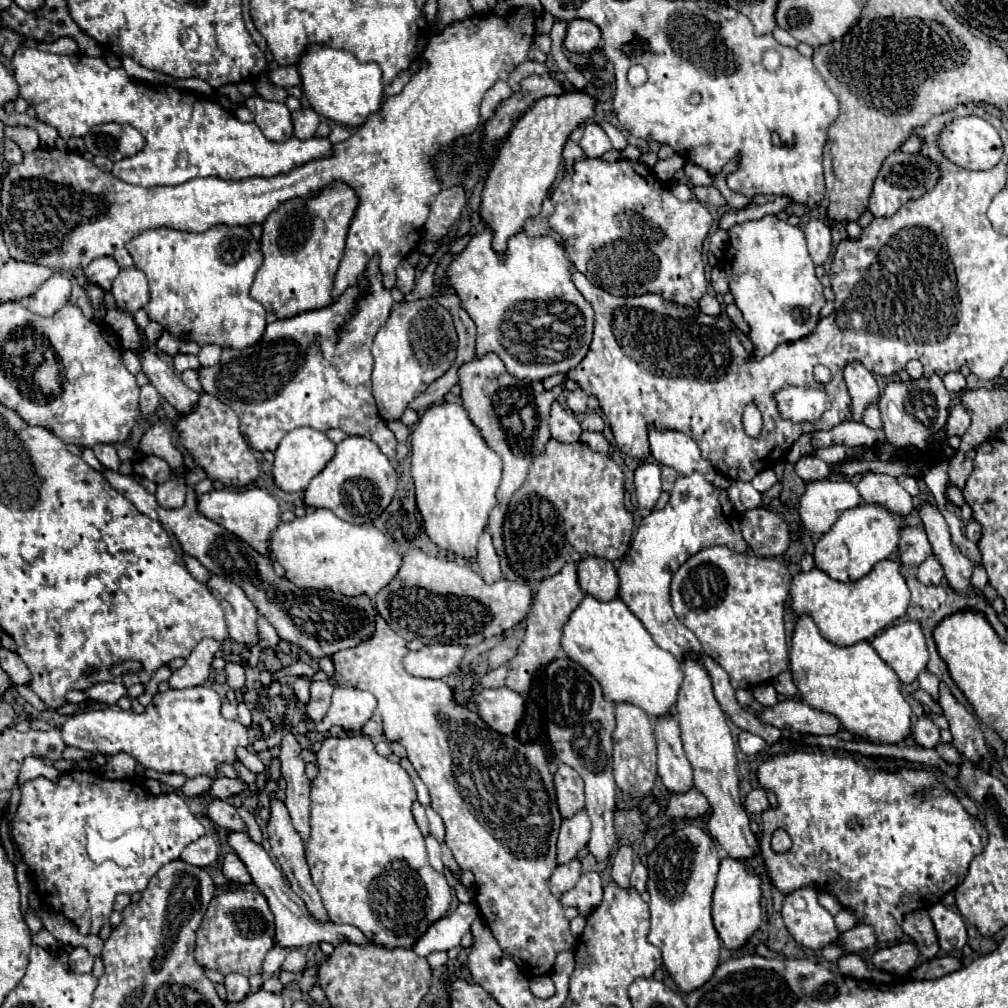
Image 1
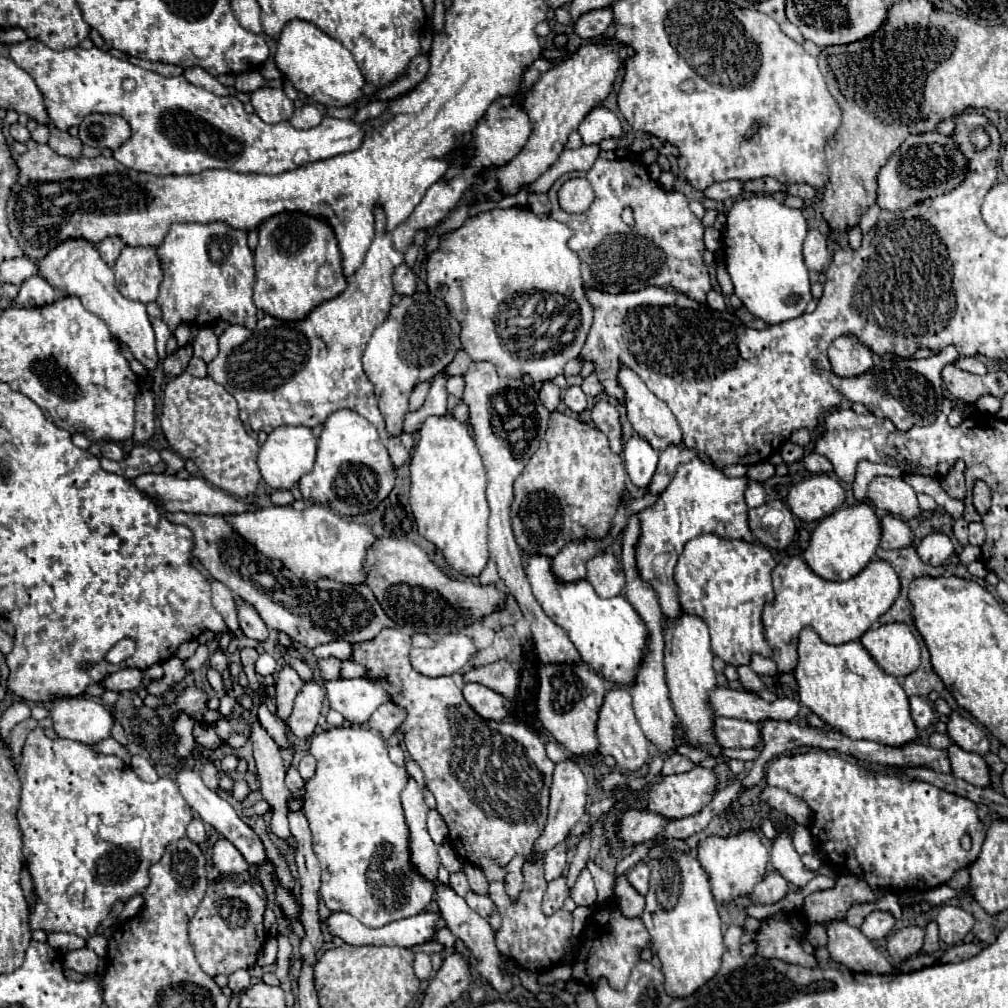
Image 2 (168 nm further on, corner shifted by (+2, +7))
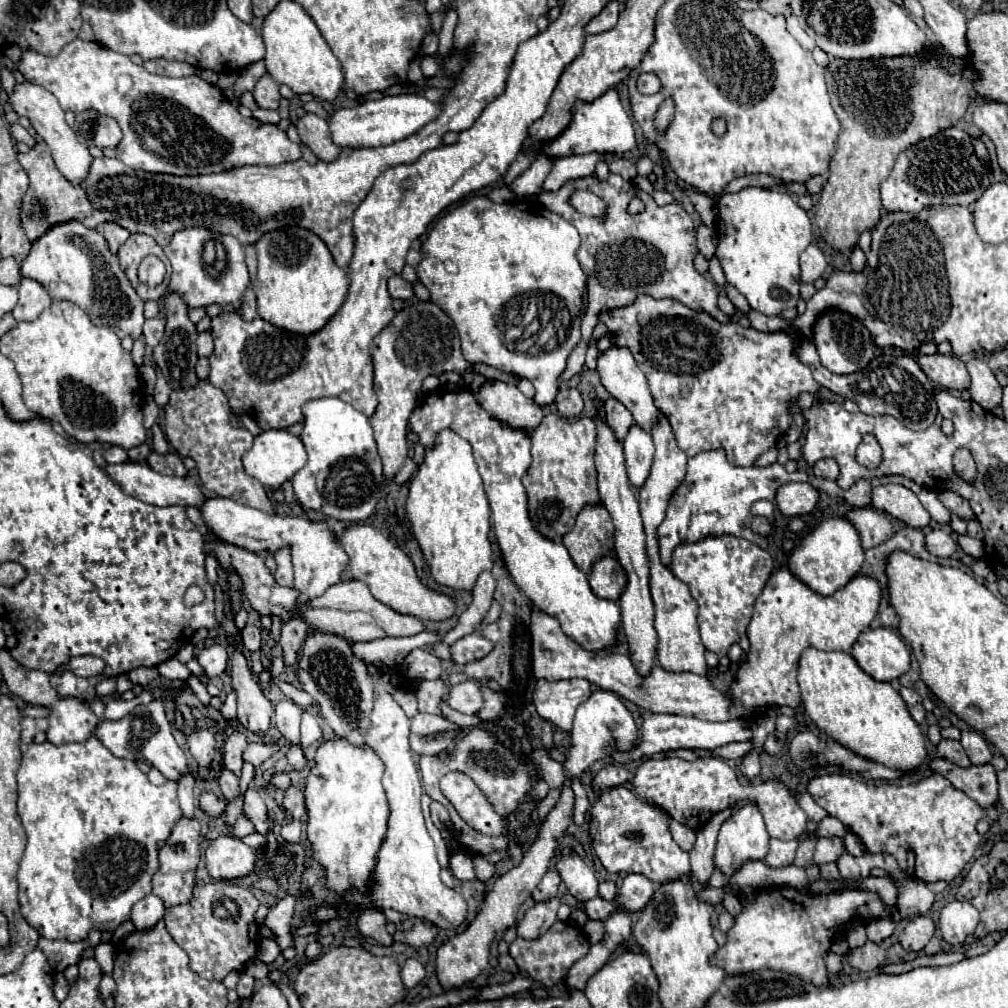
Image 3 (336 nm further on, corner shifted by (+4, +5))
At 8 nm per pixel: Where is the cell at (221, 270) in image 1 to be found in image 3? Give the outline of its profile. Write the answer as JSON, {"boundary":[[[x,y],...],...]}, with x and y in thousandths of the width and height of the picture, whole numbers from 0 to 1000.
{"boundary":[[[190,225],[190,227],[181,227],[173,231],[173,237],[169,239],[169,243],[163,245],[163,251],[171,263],[171,275],[169,275],[167,287],[179,291],[187,301],[187,305],[216,301],[216,303],[230,303],[236,307],[240,301],[240,293],[248,283],[246,267],[242,261],[242,245],[232,235],[214,231],[214,261],[204,261],[202,245],[210,237],[212,237],[212,231],[202,225]]]}

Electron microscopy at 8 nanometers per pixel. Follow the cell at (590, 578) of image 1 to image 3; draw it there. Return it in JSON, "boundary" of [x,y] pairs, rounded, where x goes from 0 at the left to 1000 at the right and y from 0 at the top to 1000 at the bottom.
{"boundary":[[[597,553],[583,570],[587,586],[597,594],[613,596],[621,582],[621,566],[607,553]]]}

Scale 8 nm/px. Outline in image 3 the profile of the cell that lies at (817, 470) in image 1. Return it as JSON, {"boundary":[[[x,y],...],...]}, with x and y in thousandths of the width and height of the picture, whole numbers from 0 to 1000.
{"boundary":[[[813,455],[808,463],[806,463],[808,471],[810,473],[817,473],[817,475],[823,475],[823,477],[829,477],[831,471],[833,471],[833,463],[827,455]]]}

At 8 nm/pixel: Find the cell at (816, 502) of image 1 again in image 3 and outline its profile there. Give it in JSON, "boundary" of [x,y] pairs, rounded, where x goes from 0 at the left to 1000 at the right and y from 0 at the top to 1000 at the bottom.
{"boundary":[[[780,479],[774,481],[770,487],[770,503],[776,511],[788,513],[798,511],[808,505],[812,497],[812,487],[804,479]]]}

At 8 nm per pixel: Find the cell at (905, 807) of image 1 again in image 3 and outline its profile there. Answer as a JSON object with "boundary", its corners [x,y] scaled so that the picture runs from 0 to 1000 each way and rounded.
{"boundary":[[[827,767],[806,773],[802,785],[813,801],[825,811],[831,811],[841,824],[855,832],[859,844],[883,846],[891,852],[891,858],[899,862],[899,842],[907,842],[907,866],[911,872],[942,876],[970,844],[972,828],[968,816],[976,811],[976,803],[956,785],[944,781],[935,769],[927,767],[911,777],[891,781],[853,777],[841,769]]]}

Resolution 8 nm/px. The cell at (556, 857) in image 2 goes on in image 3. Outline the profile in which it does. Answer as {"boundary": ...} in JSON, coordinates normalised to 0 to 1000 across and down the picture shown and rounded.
{"boundary":[[[544,864],[544,866],[538,870],[536,878],[534,878],[534,880],[530,882],[530,886],[528,886],[530,894],[534,896],[534,894],[544,894],[544,892],[552,890],[554,878],[556,878],[556,868],[554,868],[552,864]]]}

